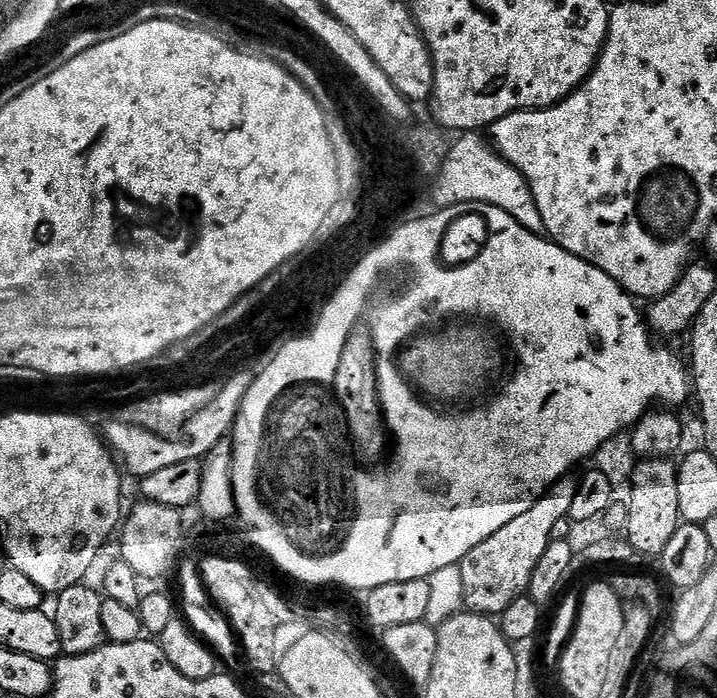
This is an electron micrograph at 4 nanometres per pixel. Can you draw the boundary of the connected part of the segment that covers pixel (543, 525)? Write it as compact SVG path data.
M565 474L534 502L534 506L530 506L530 510L526 510L526 514L518 514L518 518L502 526L498 534L490 534L490 538L478 542L478 546L474 546L474 550L460 561L464 603L471 611L496 618L506 610L506 606L510 606L510 602L527 593L530 578L534 578L534 570L538 562L542 562L546 546L553 541L555 524L570 514L577 483L575 475Z

